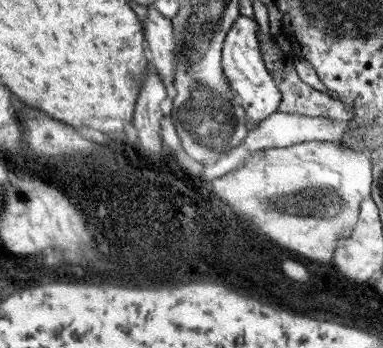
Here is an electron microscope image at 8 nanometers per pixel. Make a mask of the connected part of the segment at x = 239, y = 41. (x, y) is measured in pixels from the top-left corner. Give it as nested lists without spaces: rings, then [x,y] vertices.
[[[238,16],[226,34],[221,51],[221,64],[229,86],[246,112],[247,121],[261,122],[272,113],[276,113],[282,95],[262,59],[263,55],[257,40],[258,29],[259,25],[254,18]]]

